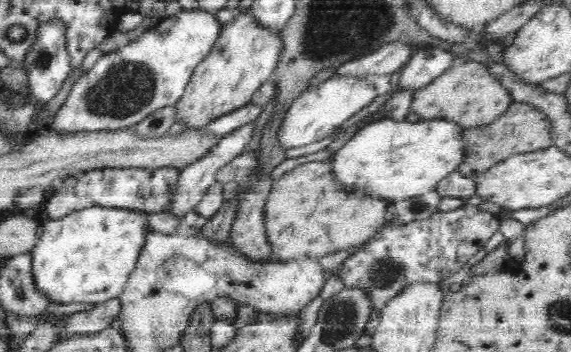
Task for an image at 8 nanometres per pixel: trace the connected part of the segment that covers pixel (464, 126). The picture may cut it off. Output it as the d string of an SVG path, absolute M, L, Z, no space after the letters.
M466 61L463 64L451 66L428 86L412 92L412 104L409 111L416 114L420 121L451 122L463 134L474 128L492 126L498 117L502 117L509 110L511 104L512 96L498 84L493 76L490 76L483 64Z

